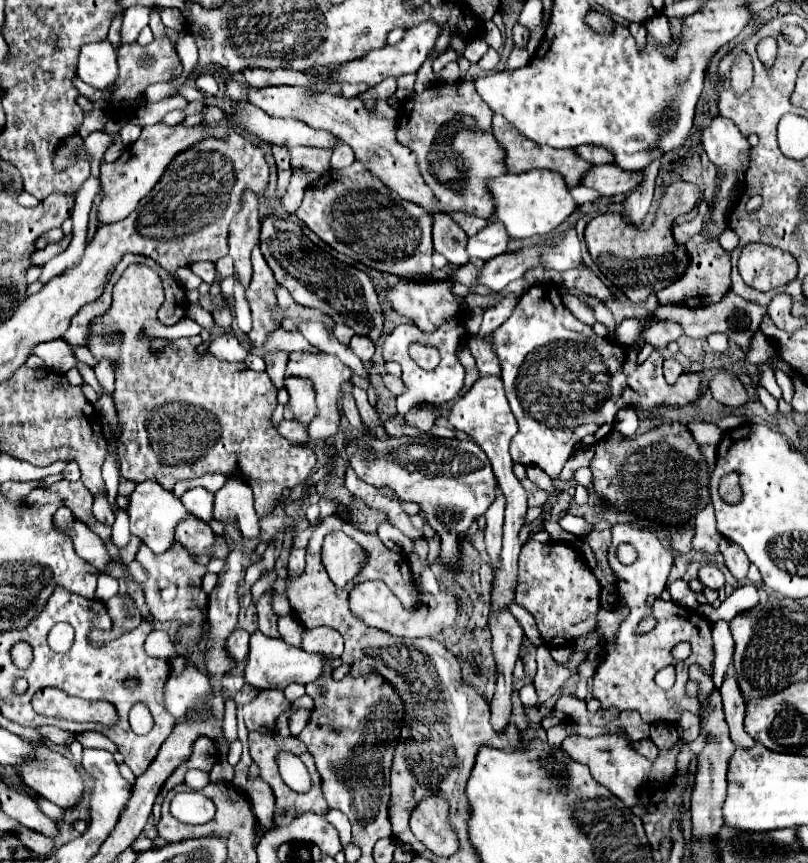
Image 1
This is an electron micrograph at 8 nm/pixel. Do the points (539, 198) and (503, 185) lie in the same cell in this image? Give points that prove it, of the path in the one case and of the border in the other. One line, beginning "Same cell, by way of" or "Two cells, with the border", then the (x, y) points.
Same cell, by way of (521, 197)

